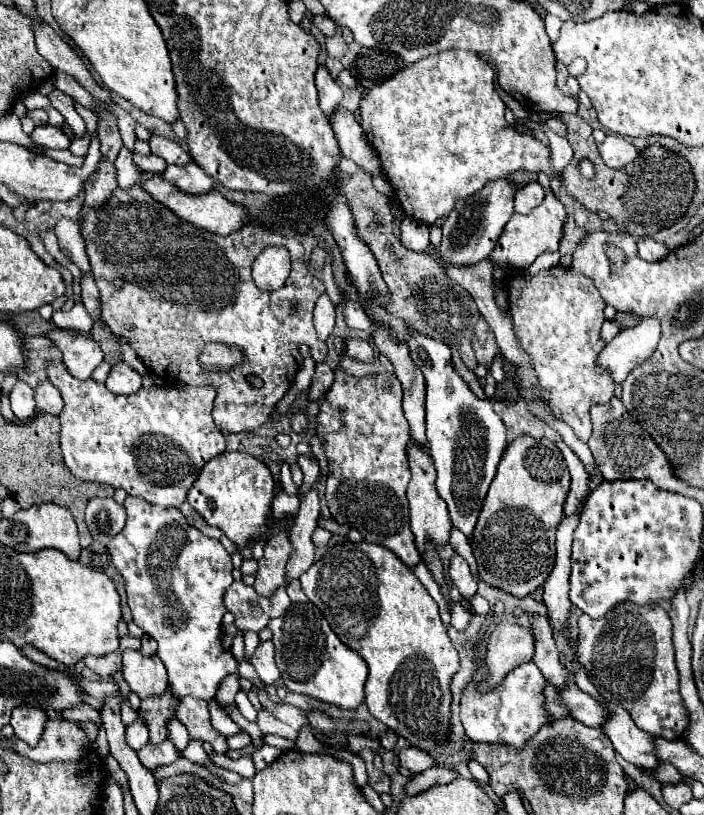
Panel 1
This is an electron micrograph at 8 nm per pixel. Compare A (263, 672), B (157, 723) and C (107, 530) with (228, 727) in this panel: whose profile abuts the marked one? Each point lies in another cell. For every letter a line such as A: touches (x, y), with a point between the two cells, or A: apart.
A: apart
B: apart
C: apart

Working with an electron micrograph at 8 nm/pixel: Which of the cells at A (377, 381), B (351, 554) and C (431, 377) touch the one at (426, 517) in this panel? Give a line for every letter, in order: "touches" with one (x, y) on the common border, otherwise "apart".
A: touches (407, 501)
B: apart
C: touches (436, 487)

